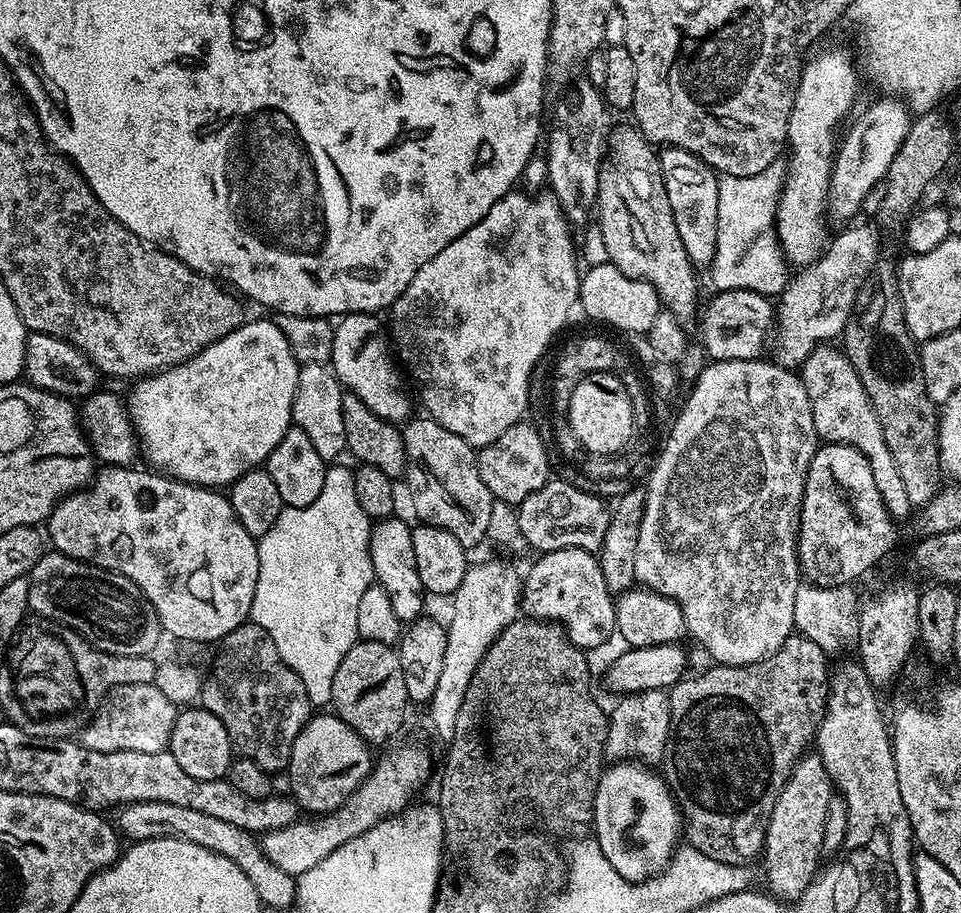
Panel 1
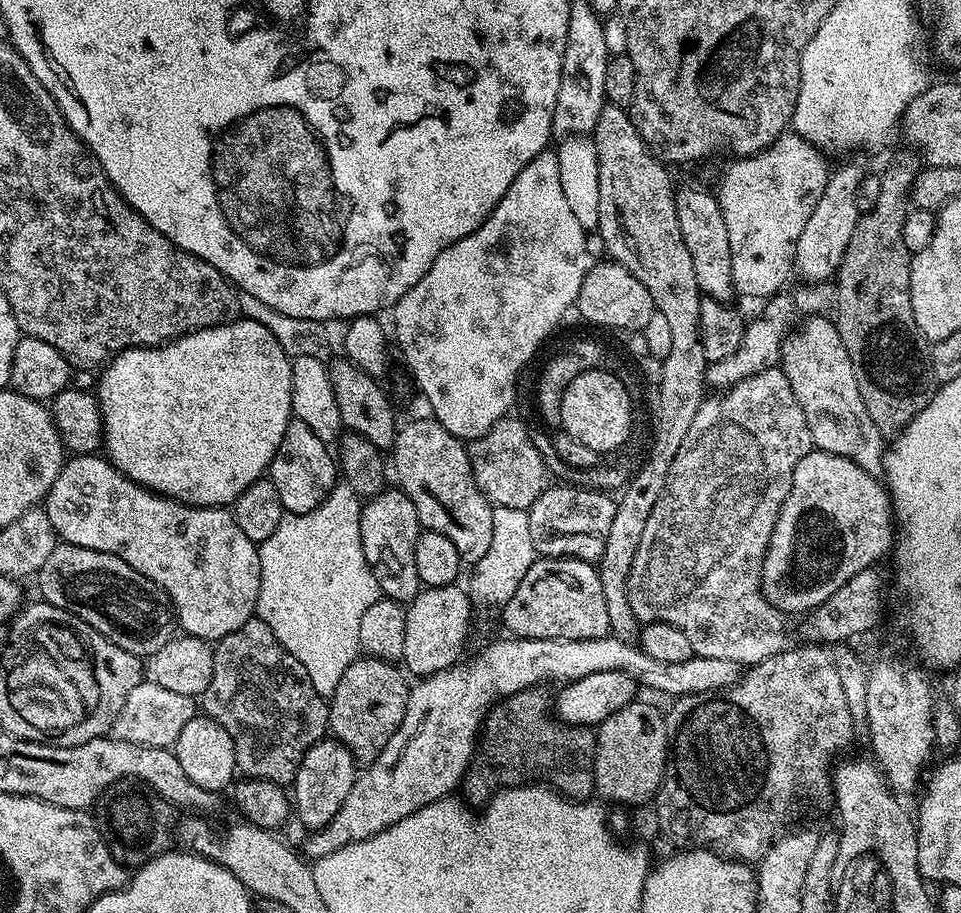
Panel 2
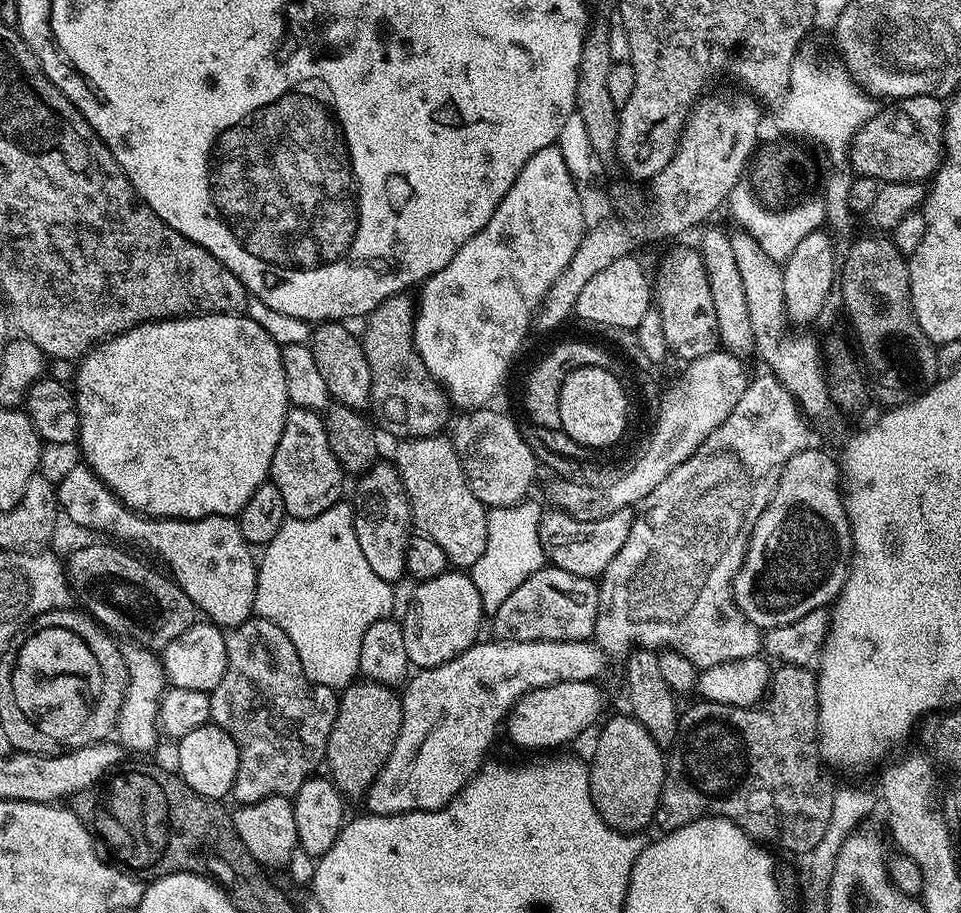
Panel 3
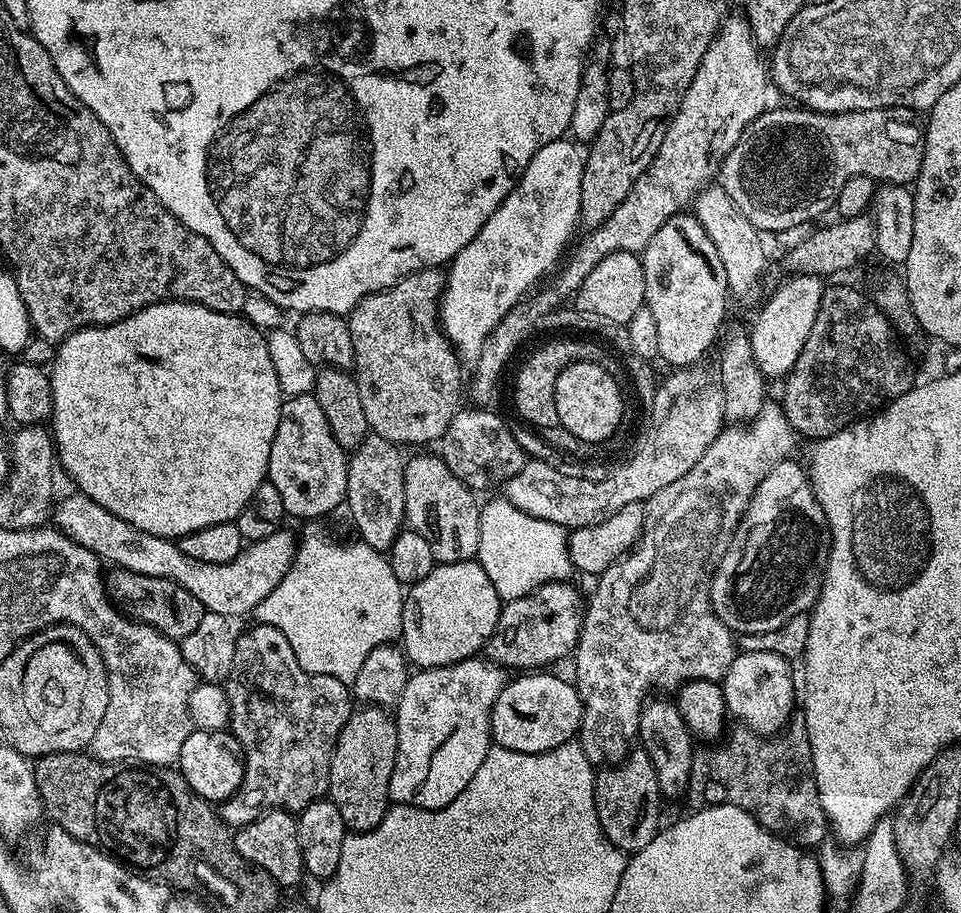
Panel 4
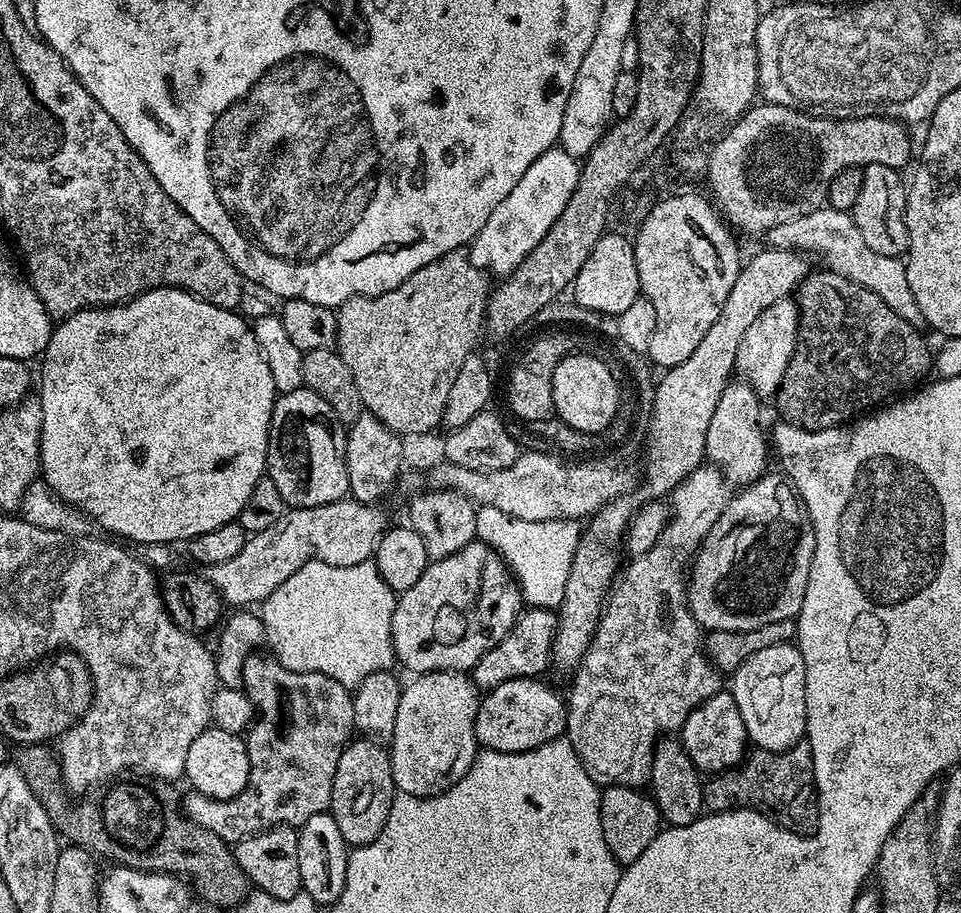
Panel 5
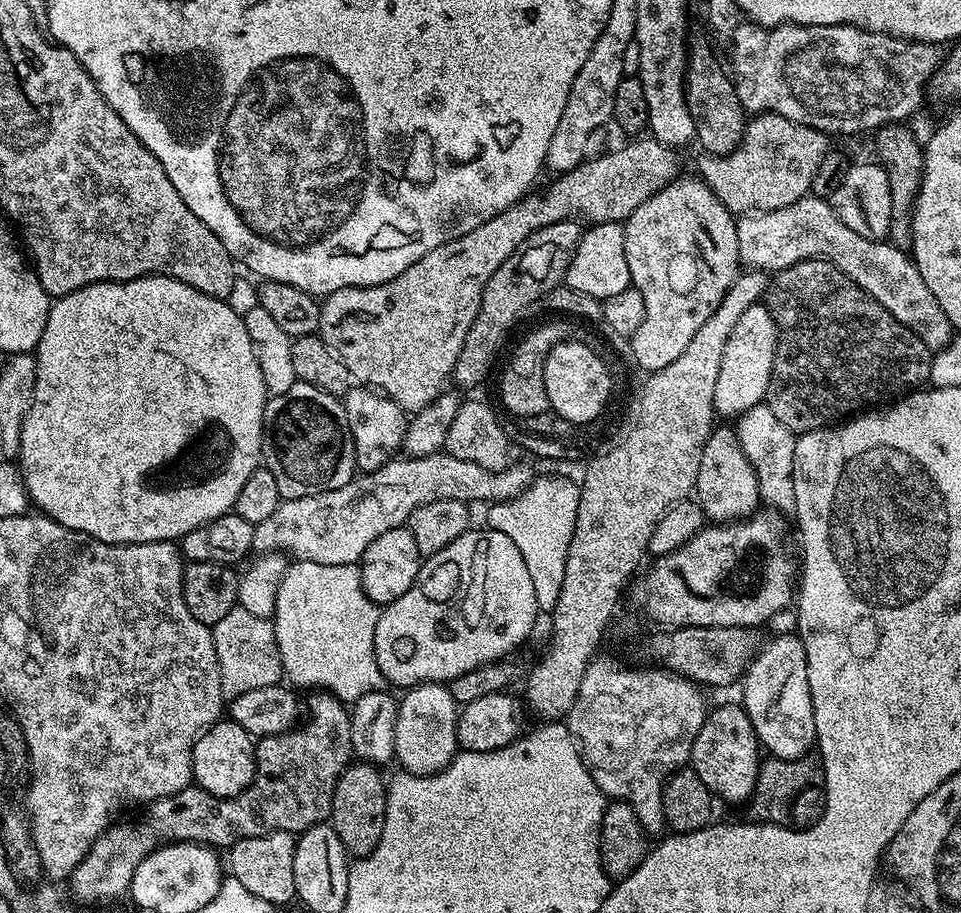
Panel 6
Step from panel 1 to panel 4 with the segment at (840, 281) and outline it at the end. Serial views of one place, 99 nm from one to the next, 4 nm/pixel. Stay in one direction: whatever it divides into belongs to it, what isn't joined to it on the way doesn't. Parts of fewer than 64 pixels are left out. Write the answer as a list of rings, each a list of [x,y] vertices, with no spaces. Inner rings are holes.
[[[703,367],[677,368],[669,371],[669,376],[659,381],[656,393],[653,396],[653,406],[648,410],[644,433],[640,441],[635,441],[634,451],[623,462],[617,463],[616,468],[609,476],[601,480],[587,480],[584,476],[571,476],[568,472],[559,472],[556,464],[547,464],[541,460],[529,459],[502,486],[503,499],[509,500],[512,506],[528,516],[533,516],[546,522],[561,524],[565,530],[594,526],[598,522],[606,522],[610,514],[618,514],[622,506],[644,504],[651,496],[658,494],[670,482],[678,482],[682,474],[694,470],[698,458],[706,454],[706,450],[714,442],[714,438],[725,427],[724,419],[724,391],[720,388],[720,381],[715,375],[703,372]]]

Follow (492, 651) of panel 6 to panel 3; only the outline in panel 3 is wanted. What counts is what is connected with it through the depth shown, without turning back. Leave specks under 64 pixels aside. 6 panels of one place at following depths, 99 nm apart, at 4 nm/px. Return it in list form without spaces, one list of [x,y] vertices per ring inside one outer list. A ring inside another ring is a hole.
[[[449,570],[438,578],[421,580],[415,587],[408,613],[402,616],[406,654],[413,669],[442,666],[477,643],[480,619],[485,619],[486,613],[478,586],[467,571]]]

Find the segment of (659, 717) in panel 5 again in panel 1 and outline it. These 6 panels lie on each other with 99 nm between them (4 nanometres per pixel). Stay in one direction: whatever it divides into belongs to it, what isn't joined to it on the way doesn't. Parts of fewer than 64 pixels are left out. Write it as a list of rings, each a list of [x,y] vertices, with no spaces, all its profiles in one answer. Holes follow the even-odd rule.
[[[761,358],[758,360],[713,360],[705,363],[702,374],[691,385],[692,393],[688,396],[688,401],[684,404],[684,409],[680,413],[675,413],[674,419],[671,421],[670,427],[667,429],[668,441],[664,444],[664,449],[660,452],[660,457],[656,460],[656,465],[652,468],[652,473],[648,476],[648,484],[646,483],[646,506],[642,514],[642,530],[638,530],[638,559],[634,561],[634,574],[636,575],[636,584],[649,588],[651,592],[662,594],[666,598],[676,600],[678,606],[682,610],[682,614],[686,618],[686,626],[688,627],[688,636],[696,639],[710,655],[716,664],[733,664],[734,666],[742,666],[743,664],[753,664],[754,662],[762,662],[766,658],[770,658],[775,654],[788,637],[793,635],[794,624],[794,598],[795,592],[802,583],[802,573],[800,570],[800,556],[796,553],[796,533],[800,531],[800,507],[802,506],[802,498],[804,497],[804,487],[806,486],[806,474],[810,470],[810,462],[814,458],[818,447],[818,437],[814,430],[814,414],[810,410],[810,398],[806,394],[806,386],[803,379],[795,371],[778,366],[771,359]]]

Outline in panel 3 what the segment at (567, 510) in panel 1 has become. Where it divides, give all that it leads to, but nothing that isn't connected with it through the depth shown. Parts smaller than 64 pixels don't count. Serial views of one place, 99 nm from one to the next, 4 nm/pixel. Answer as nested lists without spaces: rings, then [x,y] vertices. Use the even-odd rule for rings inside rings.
[[[632,508],[614,510],[614,514],[606,514],[606,518],[597,520],[579,520],[569,512],[548,510],[540,518],[540,541],[547,563],[554,568],[570,570],[570,574],[578,574],[589,578],[604,575],[606,566],[622,550],[622,542],[630,538],[630,526],[634,519]]]

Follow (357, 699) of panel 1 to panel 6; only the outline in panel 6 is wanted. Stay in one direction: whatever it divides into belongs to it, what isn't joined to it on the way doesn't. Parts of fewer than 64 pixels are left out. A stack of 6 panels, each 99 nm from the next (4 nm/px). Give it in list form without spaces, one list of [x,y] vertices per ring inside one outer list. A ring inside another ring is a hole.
[[[352,762],[342,774],[342,778],[338,778],[330,823],[349,857],[368,856],[374,850],[374,846],[378,846],[378,838],[382,838],[382,826],[386,822],[388,786],[386,776],[380,772],[383,771],[377,765]]]

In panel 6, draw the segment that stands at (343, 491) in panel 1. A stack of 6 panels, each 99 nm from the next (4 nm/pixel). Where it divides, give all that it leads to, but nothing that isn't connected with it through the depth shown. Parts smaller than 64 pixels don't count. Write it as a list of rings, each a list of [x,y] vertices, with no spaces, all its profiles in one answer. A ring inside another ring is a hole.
[[[305,560],[289,563],[278,586],[274,615],[283,675],[292,679],[291,683],[297,689],[323,690],[345,702],[351,701],[354,694],[385,691],[386,681],[374,654],[374,632],[380,613],[381,609],[362,586],[360,569],[356,564],[330,566]]]

